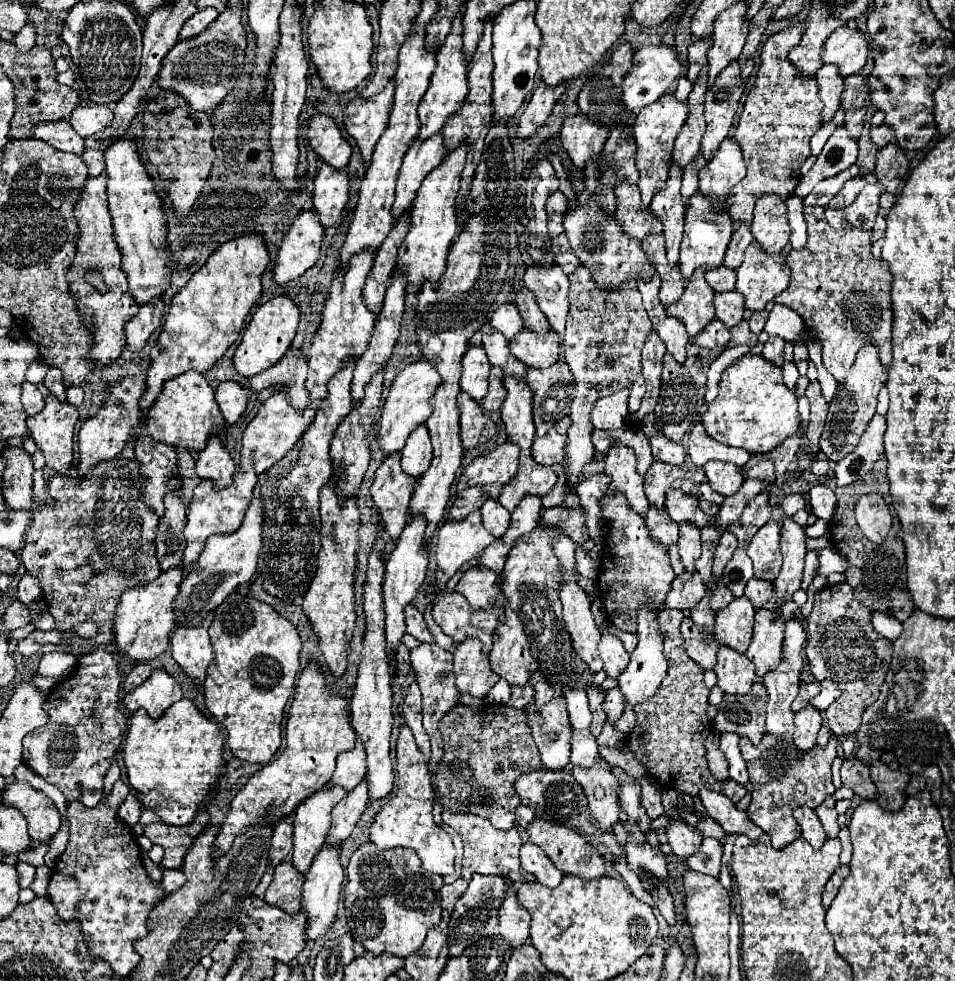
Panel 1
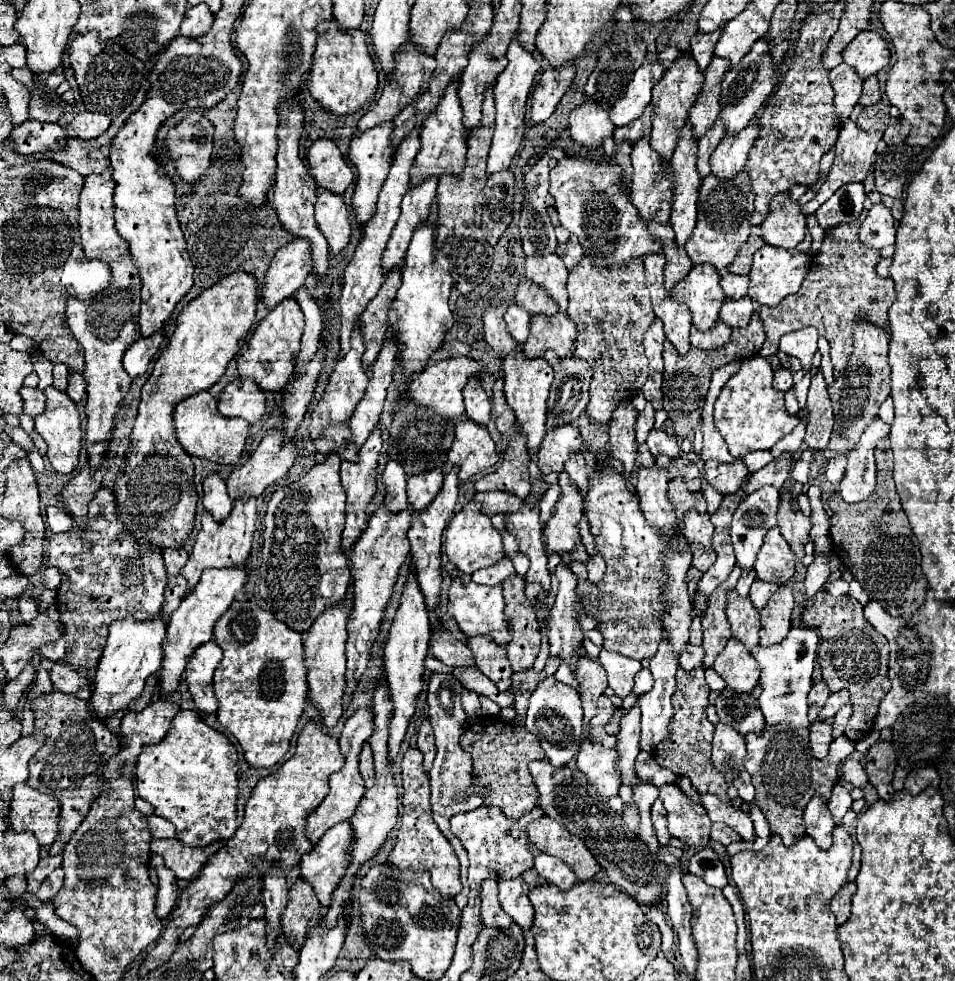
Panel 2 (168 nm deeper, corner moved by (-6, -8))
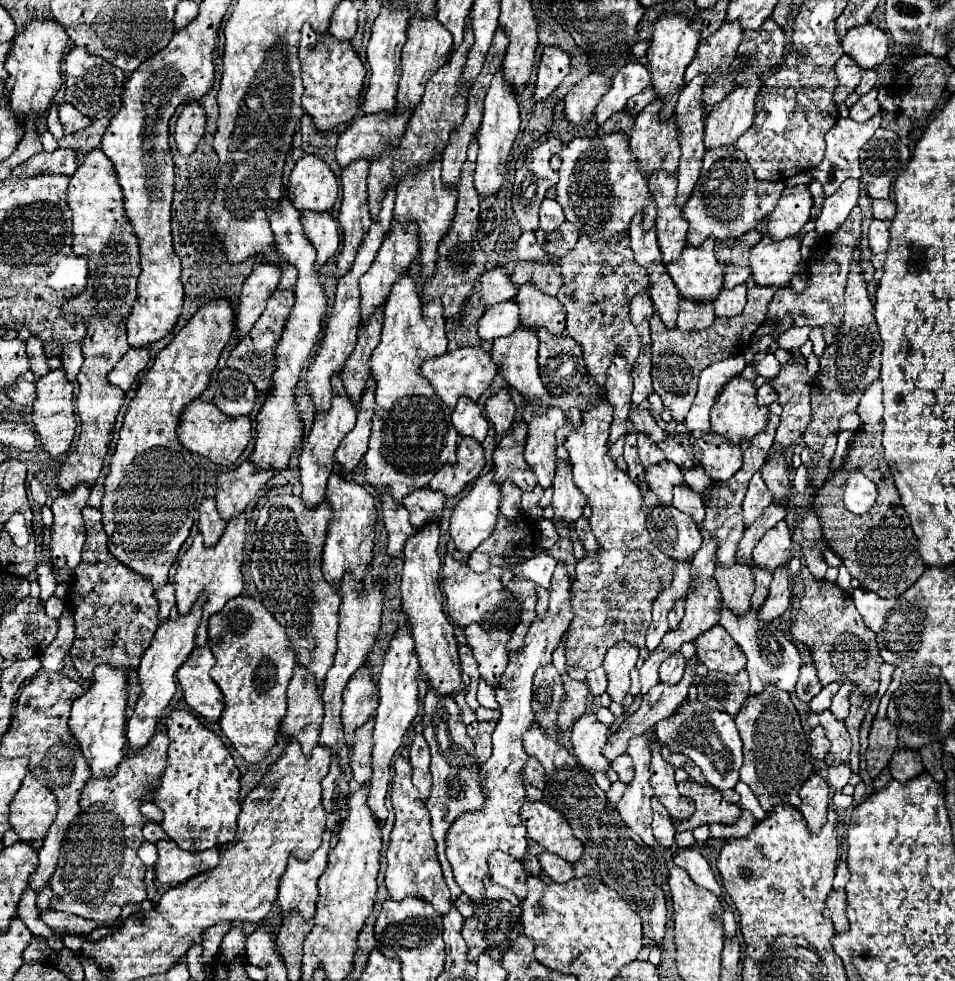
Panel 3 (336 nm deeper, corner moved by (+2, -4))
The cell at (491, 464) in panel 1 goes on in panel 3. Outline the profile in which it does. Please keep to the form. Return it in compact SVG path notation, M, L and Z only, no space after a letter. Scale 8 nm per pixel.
M524 421L516 423L510 435L502 437L494 451L494 473L502 483L504 479L512 479L522 491L532 491L536 483L536 475L532 475L526 459L524 459L524 443L528 435L528 427Z

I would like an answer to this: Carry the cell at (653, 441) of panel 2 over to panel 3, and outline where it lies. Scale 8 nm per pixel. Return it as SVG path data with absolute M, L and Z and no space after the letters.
M634 409L634 411L630 411L630 421L636 427L636 431L644 431L654 443L660 443L662 439L666 439L666 433L656 425L650 411Z

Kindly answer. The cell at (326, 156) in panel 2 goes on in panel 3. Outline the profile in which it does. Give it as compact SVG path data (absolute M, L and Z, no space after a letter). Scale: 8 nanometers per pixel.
M316 155L302 157L288 183L288 197L298 211L330 211L338 197L338 181L330 167Z

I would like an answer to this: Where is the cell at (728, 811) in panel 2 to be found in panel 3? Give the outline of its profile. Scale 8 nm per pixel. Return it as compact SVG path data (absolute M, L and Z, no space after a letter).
M688 779L688 781L678 783L678 791L682 797L688 797L690 801L694 801L696 811L690 819L674 821L676 833L694 831L700 825L712 825L712 823L732 825L740 817L740 807L734 803L726 803L722 799L722 793L712 787L704 787L700 783Z

